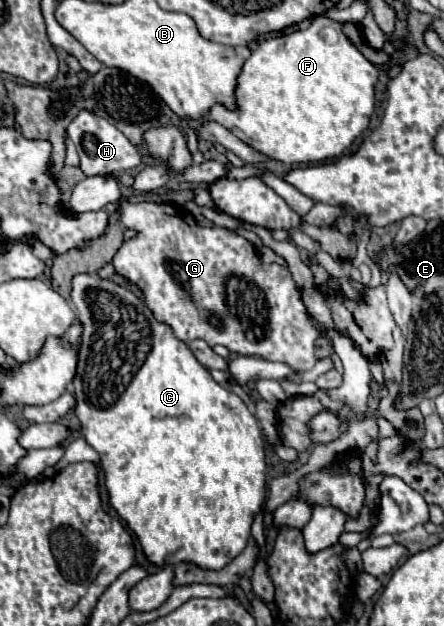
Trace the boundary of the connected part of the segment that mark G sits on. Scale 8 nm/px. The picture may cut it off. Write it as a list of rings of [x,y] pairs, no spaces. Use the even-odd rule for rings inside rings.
[[[122,202],[120,208],[122,226],[134,230],[136,236],[124,240],[114,254],[112,264],[116,274],[144,292],[148,308],[158,322],[168,322],[174,328],[174,334],[184,342],[200,338],[210,346],[222,344],[234,354],[260,356],[272,362],[288,362],[296,370],[312,370],[316,360],[314,342],[320,338],[320,330],[310,320],[288,266],[268,264],[266,268],[258,250],[244,236],[216,226],[198,226],[194,216],[184,212],[184,208],[156,202]],[[230,274],[244,276],[266,296],[266,334],[260,340],[246,338],[246,330],[252,326],[250,322],[228,316],[224,290]]]

